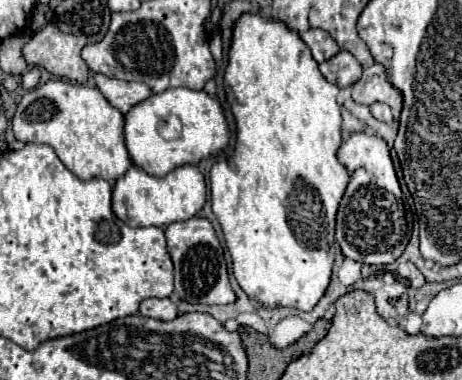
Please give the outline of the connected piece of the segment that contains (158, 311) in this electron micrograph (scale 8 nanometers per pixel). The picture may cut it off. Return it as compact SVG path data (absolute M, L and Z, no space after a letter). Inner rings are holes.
M147 298L141 302L139 314L155 320L173 320L177 316L177 304L171 298Z

